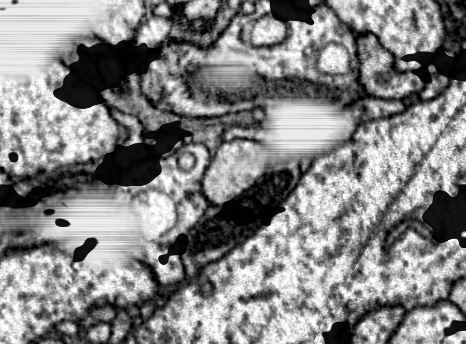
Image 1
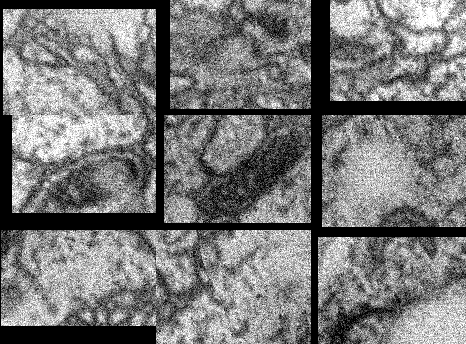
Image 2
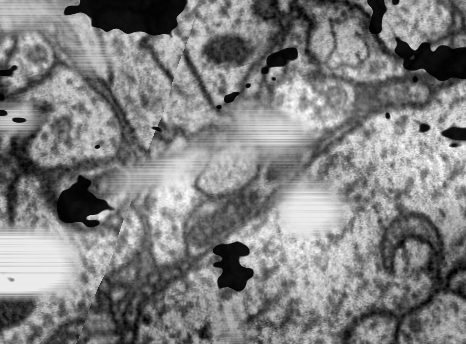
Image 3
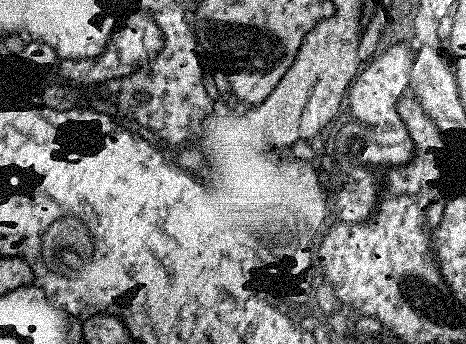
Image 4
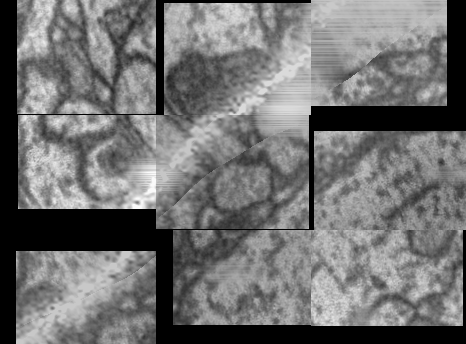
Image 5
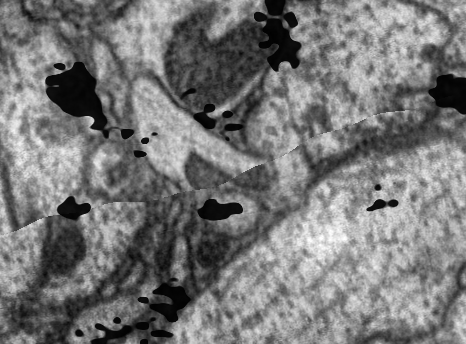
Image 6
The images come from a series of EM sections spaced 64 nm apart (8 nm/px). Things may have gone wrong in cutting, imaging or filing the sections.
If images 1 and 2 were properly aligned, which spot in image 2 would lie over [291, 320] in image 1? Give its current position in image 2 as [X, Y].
[290, 290]

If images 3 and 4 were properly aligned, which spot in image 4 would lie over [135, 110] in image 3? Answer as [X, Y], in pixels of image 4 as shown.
[336, 77]

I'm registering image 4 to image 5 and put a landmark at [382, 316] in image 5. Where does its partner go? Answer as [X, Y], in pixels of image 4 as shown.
[115, 335]

